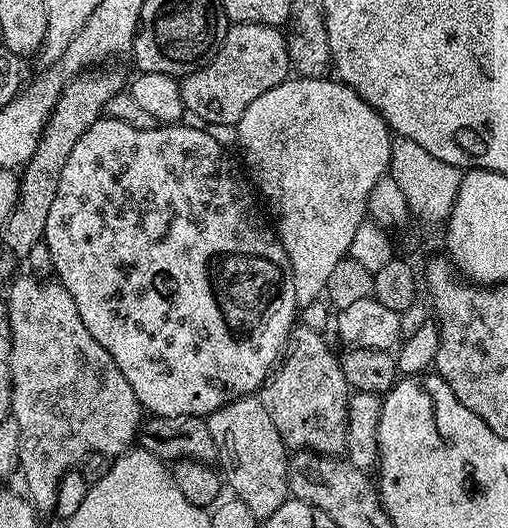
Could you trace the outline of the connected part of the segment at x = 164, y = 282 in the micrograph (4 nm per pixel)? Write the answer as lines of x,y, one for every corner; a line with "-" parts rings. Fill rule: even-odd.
108,116
98,118
87,132
83,132
83,136
79,136
79,144
75,144
75,148
71,148
71,156
67,156
63,176
59,176
59,192
55,192
51,212
47,212
43,246
49,249
49,258
57,273
54,274
56,281
71,292
71,300
75,300
75,308
79,308
79,316
87,332
91,332
91,336
107,348
115,364
119,364
119,372
127,376
127,384
131,384
131,392
135,392
142,411
153,416
205,418
236,398
260,391
282,357
299,307
287,252
283,252
283,244
278,240
274,227
270,223
268,226
261,215
262,203
255,193
254,183
240,165
237,167
229,163
230,151
211,140
204,128
196,130
185,125
158,124
153,130
140,130

